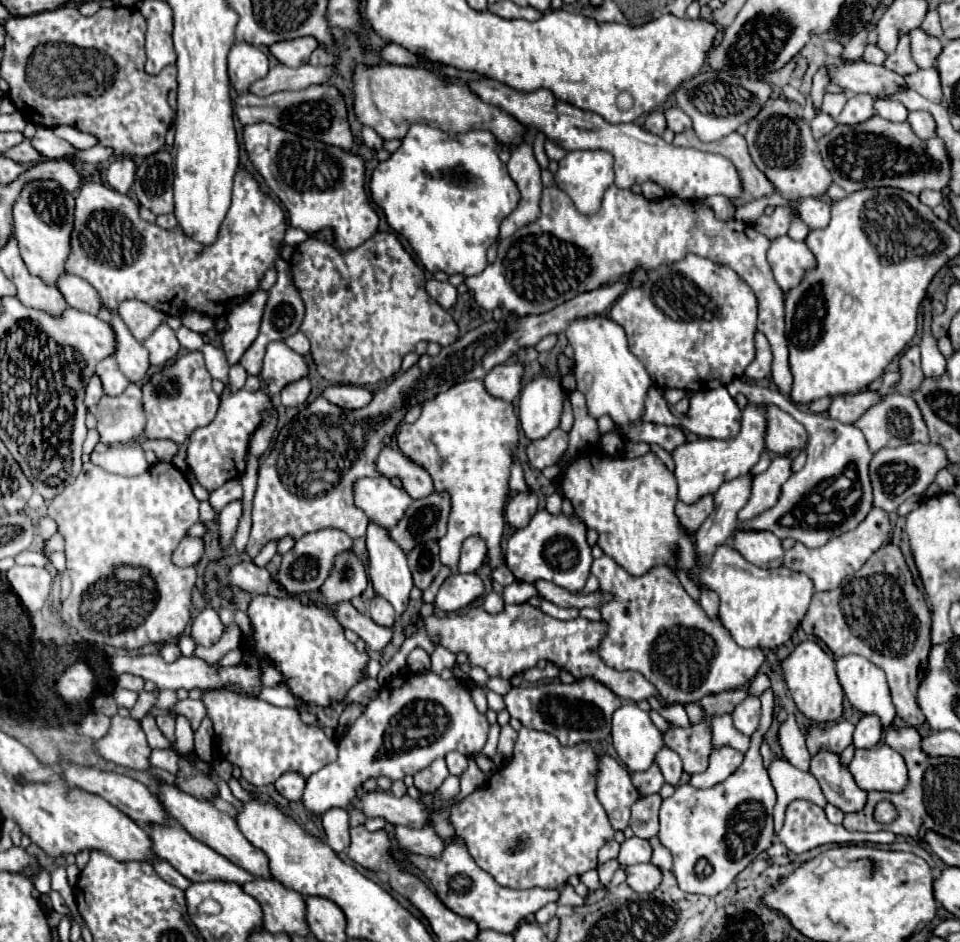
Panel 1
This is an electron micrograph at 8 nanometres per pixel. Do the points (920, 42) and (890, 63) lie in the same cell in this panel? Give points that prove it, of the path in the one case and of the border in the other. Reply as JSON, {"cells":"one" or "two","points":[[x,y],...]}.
{"cells":"two","points":[[907,32],[910,37],[910,48],[912,51],[913,59],[917,62],[917,65],[920,68]]}

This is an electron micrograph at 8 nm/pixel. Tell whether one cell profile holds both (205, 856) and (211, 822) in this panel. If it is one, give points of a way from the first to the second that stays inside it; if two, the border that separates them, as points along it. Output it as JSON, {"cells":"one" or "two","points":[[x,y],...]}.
{"cells":"two","points":[[183,826],[193,837],[196,837],[199,841],[202,841],[205,845],[208,845],[211,849],[214,849],[232,862]]}

